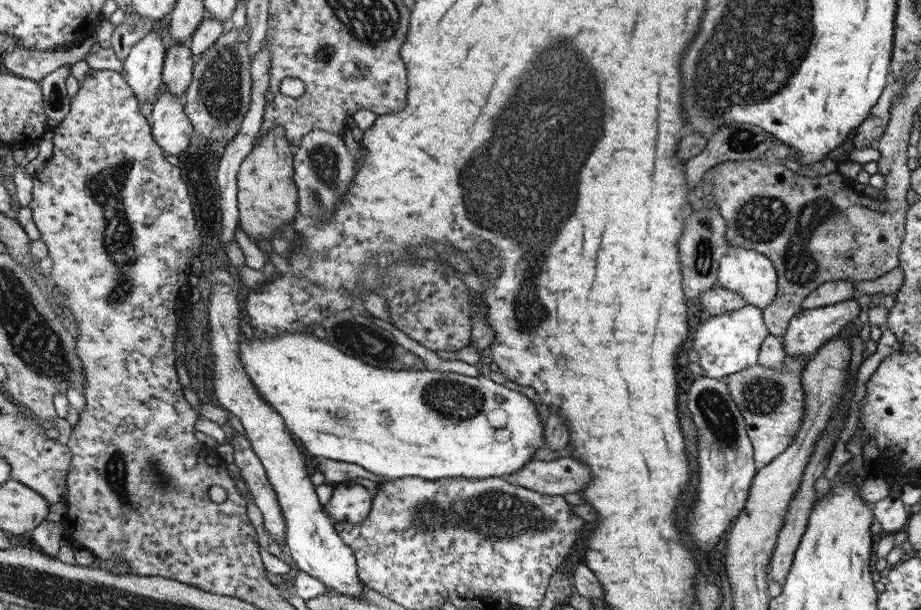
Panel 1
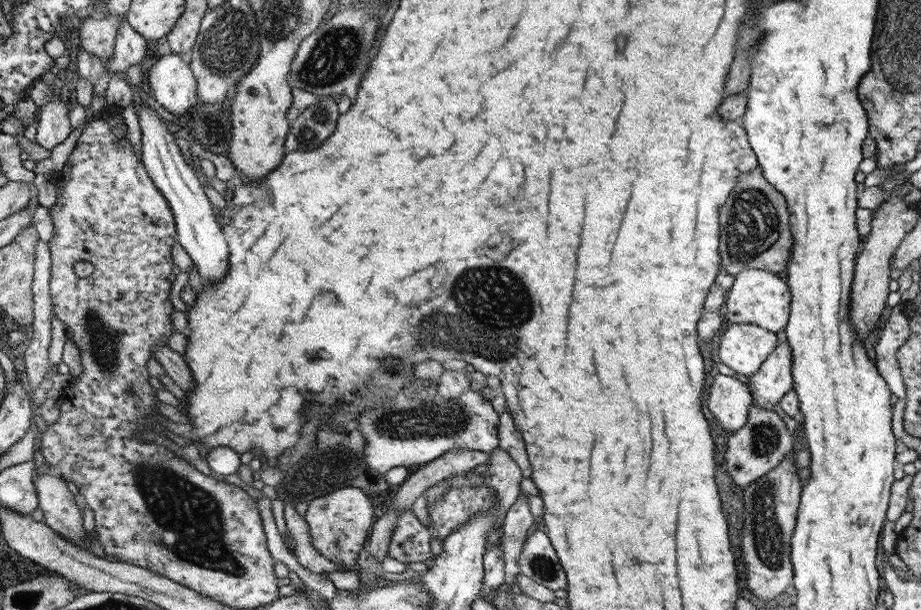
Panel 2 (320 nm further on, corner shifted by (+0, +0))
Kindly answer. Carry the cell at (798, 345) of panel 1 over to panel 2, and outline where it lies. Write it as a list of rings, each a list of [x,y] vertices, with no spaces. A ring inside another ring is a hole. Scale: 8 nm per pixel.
[[[788,341],[779,343],[777,347],[768,355],[768,358],[760,365],[754,375],[748,377],[748,389],[753,396],[753,404],[758,408],[773,410],[774,405],[781,401],[781,398],[792,391],[792,353]]]

